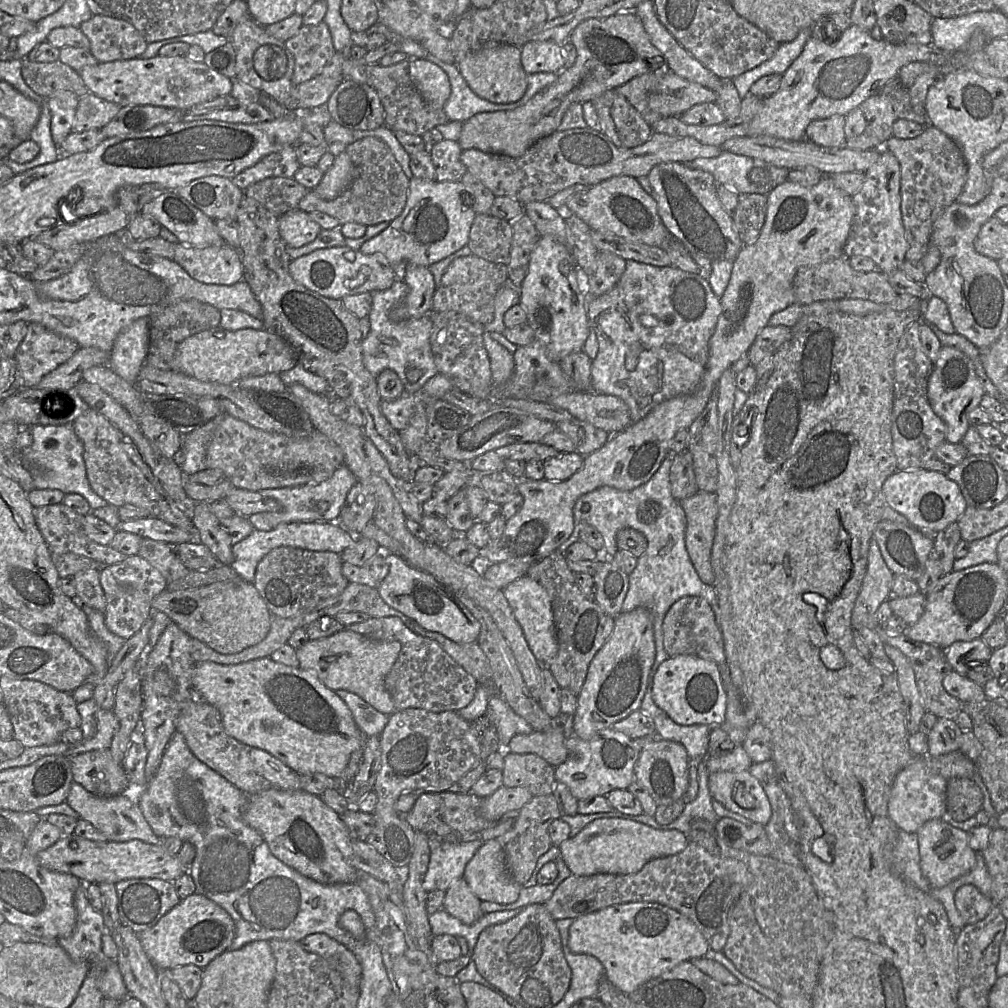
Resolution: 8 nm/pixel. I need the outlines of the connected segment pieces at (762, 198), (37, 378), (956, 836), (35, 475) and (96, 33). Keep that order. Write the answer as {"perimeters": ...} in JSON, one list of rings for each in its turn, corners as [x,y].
{"perimeters":[[[[743,193],[731,215],[733,225],[744,245],[753,243],[763,227],[767,210],[767,195]]],[[[29,323],[14,359],[22,376],[22,388],[35,388],[44,376],[69,360],[78,343],[39,323]]],[[[933,819],[918,829],[917,837],[920,868],[932,888],[942,888],[974,868],[976,852],[969,845],[967,832],[951,826],[943,819]]],[[[72,424],[34,425],[30,429],[33,443],[21,451],[21,457],[23,464],[31,474],[35,489],[59,490],[64,495],[81,495],[88,502],[91,511],[106,507],[108,503],[90,487],[83,458],[83,443],[74,432]]],[[[93,15],[79,29],[89,39],[89,51],[99,63],[138,58],[148,44],[130,23],[108,16]]]]}

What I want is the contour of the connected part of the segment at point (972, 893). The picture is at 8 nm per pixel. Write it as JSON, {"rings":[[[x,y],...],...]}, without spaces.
{"rings":[[[970,884],[962,886],[955,893],[955,906],[965,925],[984,919],[994,905],[990,897],[983,895],[978,888]]]}

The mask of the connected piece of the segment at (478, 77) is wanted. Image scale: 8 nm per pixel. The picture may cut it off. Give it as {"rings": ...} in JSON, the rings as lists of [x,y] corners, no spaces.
{"rings":[[[488,42],[470,52],[457,63],[470,88],[480,97],[498,104],[520,100],[527,90],[527,74],[521,63],[521,47],[507,43]]]}

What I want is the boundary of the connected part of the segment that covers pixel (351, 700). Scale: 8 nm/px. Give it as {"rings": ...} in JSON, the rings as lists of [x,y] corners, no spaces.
{"rings":[[[347,690],[335,691],[350,709],[357,727],[364,737],[380,736],[389,716],[376,710],[357,694]]]}

